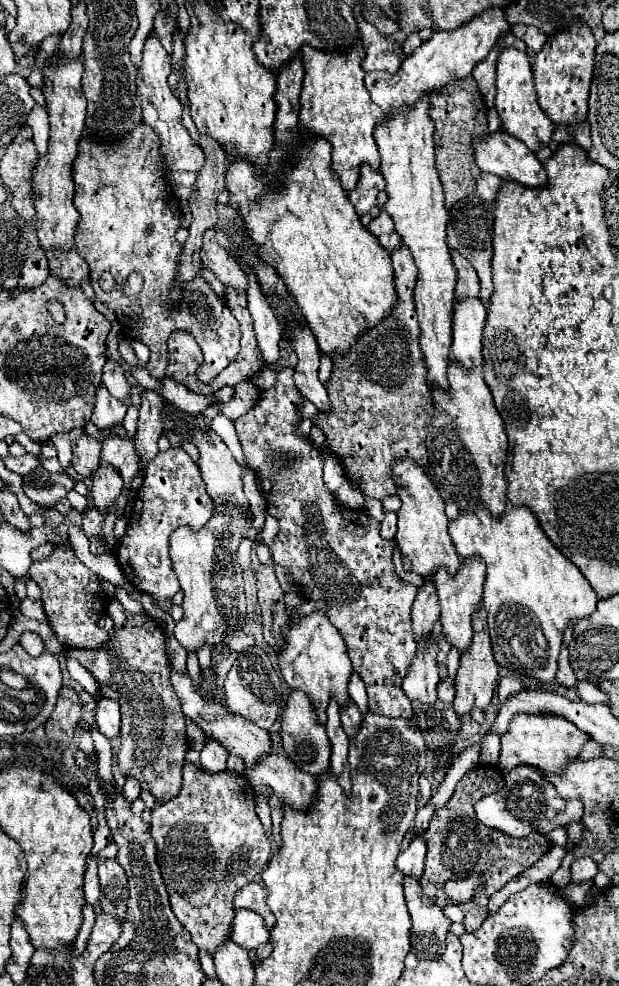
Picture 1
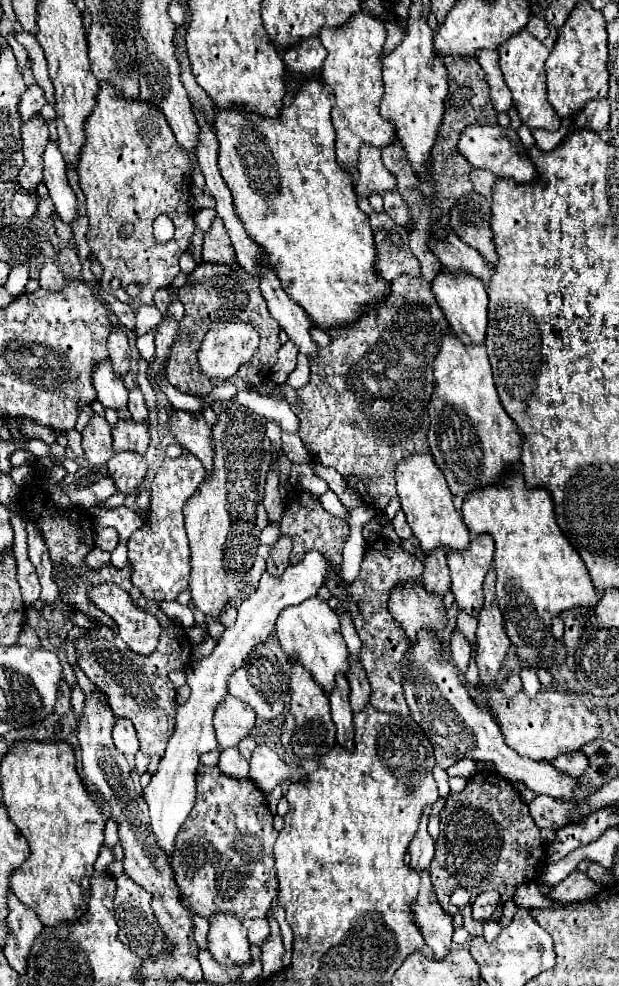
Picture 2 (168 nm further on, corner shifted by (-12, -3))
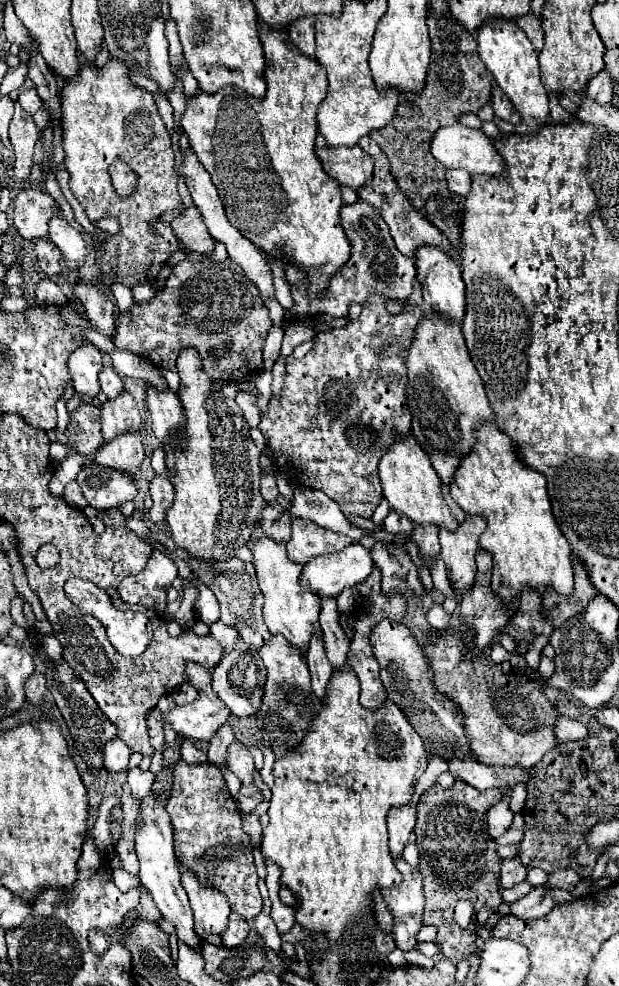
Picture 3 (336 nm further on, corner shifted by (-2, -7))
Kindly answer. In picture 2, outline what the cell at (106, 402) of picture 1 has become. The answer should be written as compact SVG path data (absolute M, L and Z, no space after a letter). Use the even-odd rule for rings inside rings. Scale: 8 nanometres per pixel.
M102 362L96 366L92 384L98 392L98 402L104 408L112 408L116 412L128 408L128 390L126 390L122 378L114 374L110 362Z

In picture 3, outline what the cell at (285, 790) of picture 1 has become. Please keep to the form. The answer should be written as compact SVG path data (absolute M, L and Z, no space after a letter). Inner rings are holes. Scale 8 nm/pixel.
M234 740L230 746L228 746L228 756L226 756L226 762L220 764L222 770L230 770L232 774L238 776L238 780L242 784L252 784L252 774L256 770L254 766L254 760L252 760L252 754L244 748L244 744L240 744L238 740Z

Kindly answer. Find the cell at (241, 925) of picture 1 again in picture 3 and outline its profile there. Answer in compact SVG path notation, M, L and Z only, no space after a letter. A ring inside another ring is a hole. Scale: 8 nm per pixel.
M236 912L230 914L230 920L228 920L228 926L226 926L226 932L222 932L222 946L224 948L234 948L238 946L244 938L248 936L248 924L246 920L242 920Z

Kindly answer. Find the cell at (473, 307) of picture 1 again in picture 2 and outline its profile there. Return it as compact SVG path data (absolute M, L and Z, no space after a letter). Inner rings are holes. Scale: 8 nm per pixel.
M440 272L432 280L432 292L444 310L446 320L450 322L452 332L462 340L462 344L484 344L486 342L486 328L488 328L488 294L486 286L474 278L472 274L452 274Z

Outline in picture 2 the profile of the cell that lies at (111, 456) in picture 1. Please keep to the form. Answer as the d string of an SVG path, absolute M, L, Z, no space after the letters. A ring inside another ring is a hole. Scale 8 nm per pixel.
M118 420L118 424L112 430L114 438L114 452L138 452L146 454L148 444L150 444L150 434L148 434L148 422L136 424L136 422L124 422Z

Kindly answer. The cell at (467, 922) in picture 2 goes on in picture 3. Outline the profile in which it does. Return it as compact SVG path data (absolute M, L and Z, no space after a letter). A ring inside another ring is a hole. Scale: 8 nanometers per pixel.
M456 780L450 788L440 788L434 784L426 794L422 794L418 804L418 820L414 826L416 844L420 848L420 874L424 878L424 926L436 926L438 934L432 940L446 958L462 958L474 948L476 934L474 924L460 928L454 922L454 906L458 900L474 902L480 910L490 906L496 910L502 902L498 892L500 862L496 854L496 842L486 832L486 812L502 800L500 790L474 790L462 780Z

